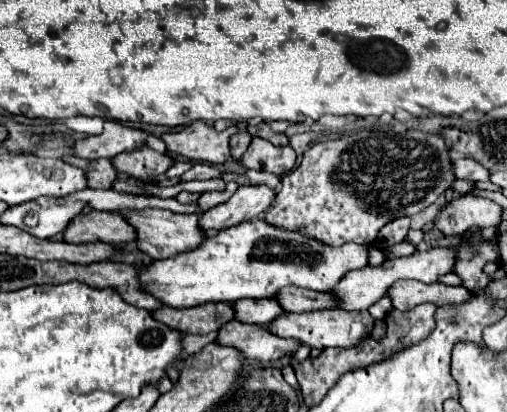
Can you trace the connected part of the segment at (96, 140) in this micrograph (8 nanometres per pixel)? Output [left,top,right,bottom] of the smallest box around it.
[75,121,149,159]

